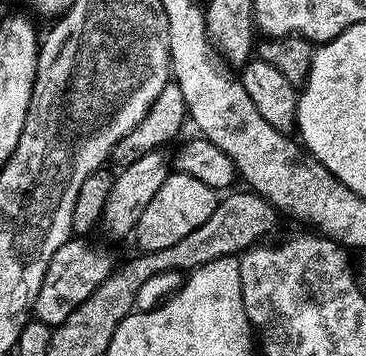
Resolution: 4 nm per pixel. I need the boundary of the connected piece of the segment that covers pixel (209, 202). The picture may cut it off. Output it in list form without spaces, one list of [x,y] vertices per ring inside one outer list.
[[[171,172],[170,176],[164,179],[164,187],[160,187],[156,195],[152,195],[152,203],[144,207],[144,215],[140,215],[136,230],[139,245],[137,248],[149,251],[172,247],[172,243],[177,243],[184,239],[184,235],[196,231],[196,227],[200,227],[200,223],[204,223],[204,219],[212,215],[218,202],[215,190],[200,183],[200,179],[192,179],[192,175],[187,173]]]

